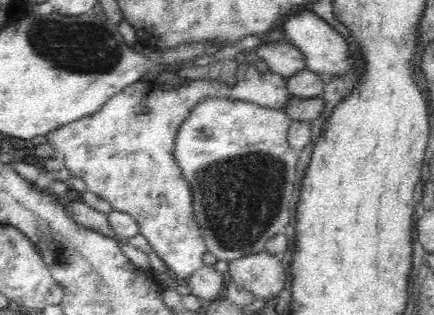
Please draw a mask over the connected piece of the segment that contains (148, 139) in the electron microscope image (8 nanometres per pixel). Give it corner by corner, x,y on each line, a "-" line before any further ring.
244,62
238,66
236,82
229,85
217,80
192,80
183,82
173,90
160,90
154,79
141,79
123,88
112,96
97,112
91,116
75,120
57,127
46,134
47,144
53,147
54,158
64,164
72,177
85,181
86,190
95,192
107,201
112,210
129,214
137,225
138,232
142,234
155,252
164,262
167,270
177,280
189,279
196,270
203,267
203,254
207,252
207,245
199,233
195,223
191,203
191,191
187,182
181,177
178,164
175,163
173,150
177,128
189,116
191,108
207,96
219,98
232,98
253,102
267,108
283,109
291,93
282,76
271,71
259,73
255,65

